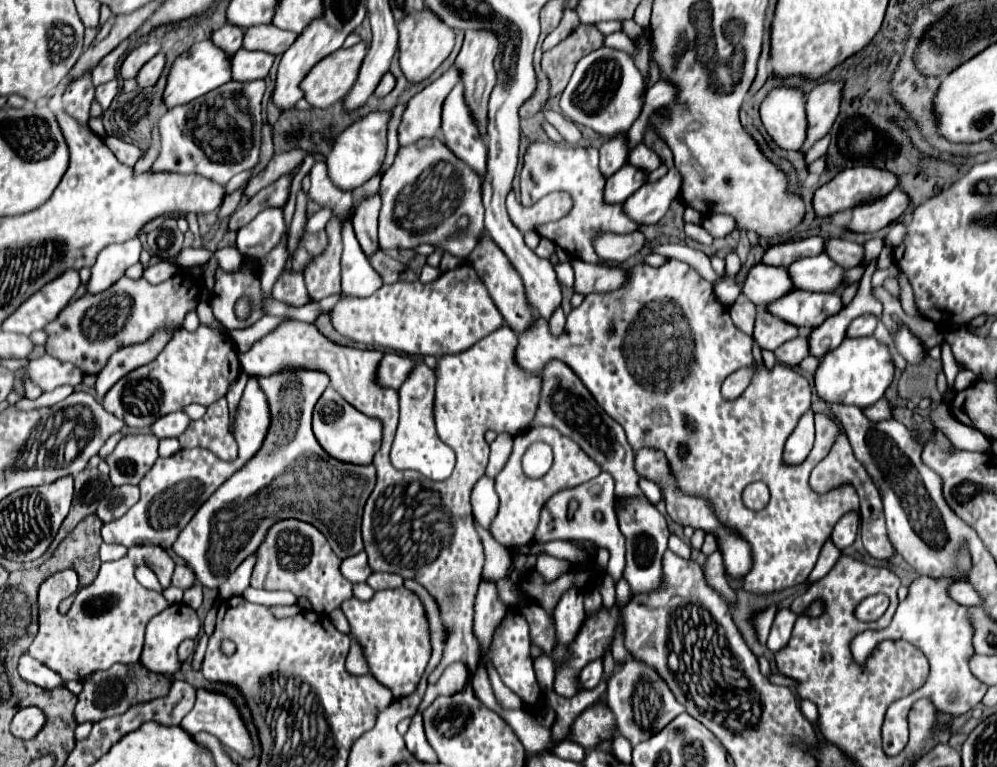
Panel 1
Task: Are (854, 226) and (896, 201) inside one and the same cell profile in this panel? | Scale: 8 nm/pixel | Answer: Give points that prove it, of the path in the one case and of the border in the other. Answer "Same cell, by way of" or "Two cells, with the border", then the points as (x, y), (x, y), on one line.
Same cell, by way of (875, 217)

